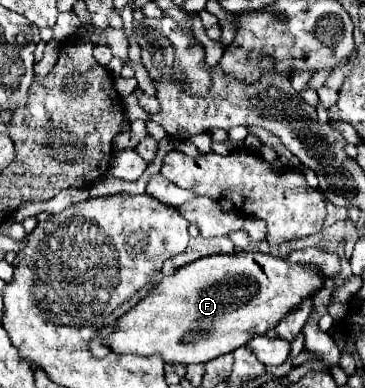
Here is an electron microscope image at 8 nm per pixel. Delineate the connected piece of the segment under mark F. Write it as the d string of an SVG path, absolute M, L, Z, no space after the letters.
M239 252L231 256L207 256L179 268L173 276L165 276L131 312L119 318L115 332L105 340L105 344L119 354L159 354L167 364L193 364L209 362L221 354L233 352L235 348L247 344L251 338L265 334L275 328L303 298L313 298L325 284L325 274L309 264L289 264L283 258L259 254L259 252Z

